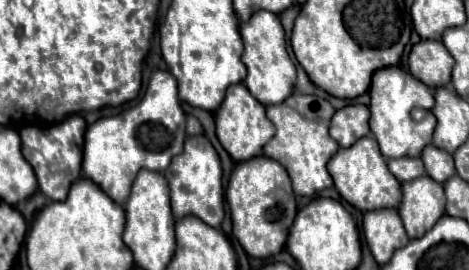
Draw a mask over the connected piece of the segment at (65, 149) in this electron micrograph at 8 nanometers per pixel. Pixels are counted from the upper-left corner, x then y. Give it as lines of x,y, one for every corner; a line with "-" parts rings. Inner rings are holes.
72,114
66,120
52,124
48,128
38,126
26,126
20,130
22,138
22,156
28,160
28,164
34,168
40,190
50,200
64,200
72,182
80,178
80,164
82,164
82,146
84,146
84,132
86,122
80,114

